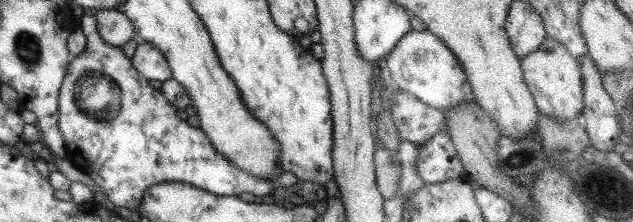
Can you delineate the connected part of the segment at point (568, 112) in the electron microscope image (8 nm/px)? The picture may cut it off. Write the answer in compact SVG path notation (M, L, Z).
M546 37L533 53L527 53L521 58L521 68L523 68L523 81L531 91L541 115L554 119L575 119L582 116L584 91L581 66L563 44Z

